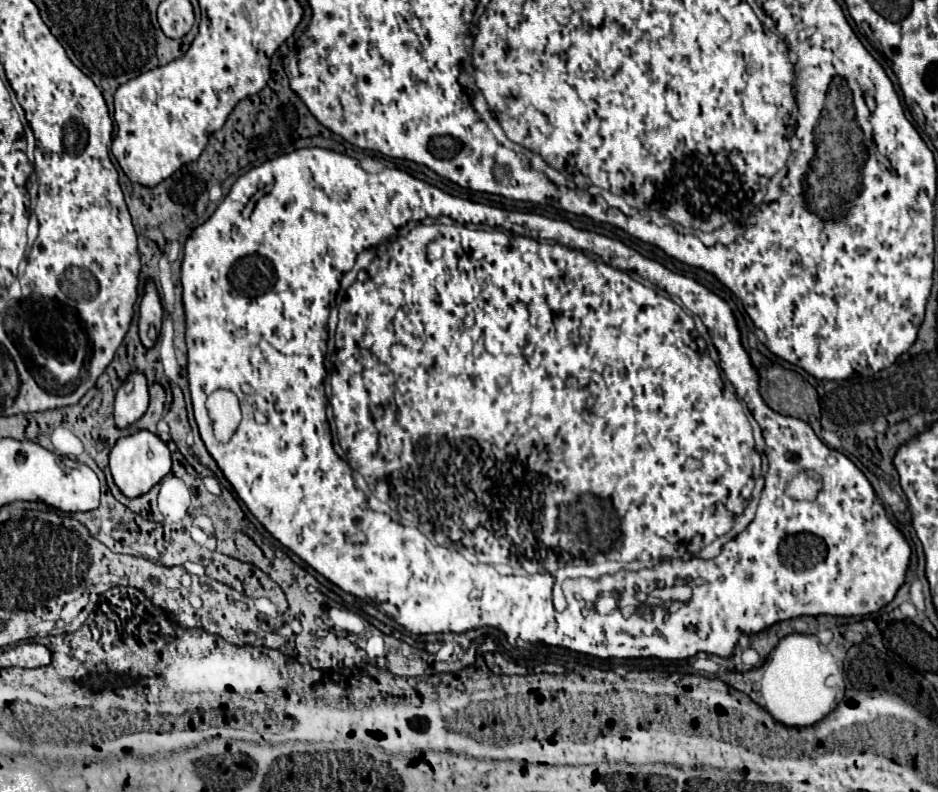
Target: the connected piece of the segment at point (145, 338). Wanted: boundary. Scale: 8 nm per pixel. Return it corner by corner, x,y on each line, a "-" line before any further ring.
152,281
146,283
146,293
142,297
140,303
140,341
146,349
154,347
158,335
160,335
160,323
162,323
162,305
160,305
160,297
158,291
154,287

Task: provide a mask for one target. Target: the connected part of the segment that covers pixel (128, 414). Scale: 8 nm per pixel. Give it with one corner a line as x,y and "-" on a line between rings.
132,373
116,393
114,423
118,429
126,429
136,423
148,409
148,385
142,373

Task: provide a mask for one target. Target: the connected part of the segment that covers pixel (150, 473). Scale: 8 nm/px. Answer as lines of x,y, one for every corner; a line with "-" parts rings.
140,431
130,437
118,439
118,443
112,447
112,453
110,453
112,477
126,497
146,495
156,483
160,483
160,479
164,475
170,473
170,467
172,467
170,449
166,447
166,443
160,437
156,437
154,433
148,433
148,431

